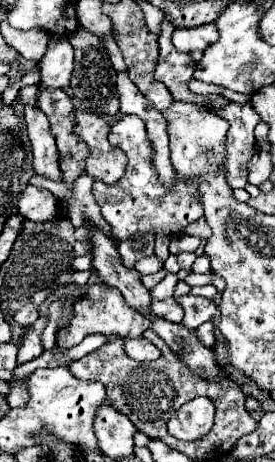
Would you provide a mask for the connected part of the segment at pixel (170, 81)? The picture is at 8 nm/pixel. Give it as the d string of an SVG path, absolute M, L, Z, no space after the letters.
M168 21L162 23L162 35L158 39L160 45L160 61L154 71L154 79L162 81L172 97L176 101L190 101L190 103L200 103L210 107L212 111L220 111L230 101L224 95L196 95L188 89L188 83L192 79L196 63L190 59L188 53L178 53L172 45L172 31L174 25L168 25Z

